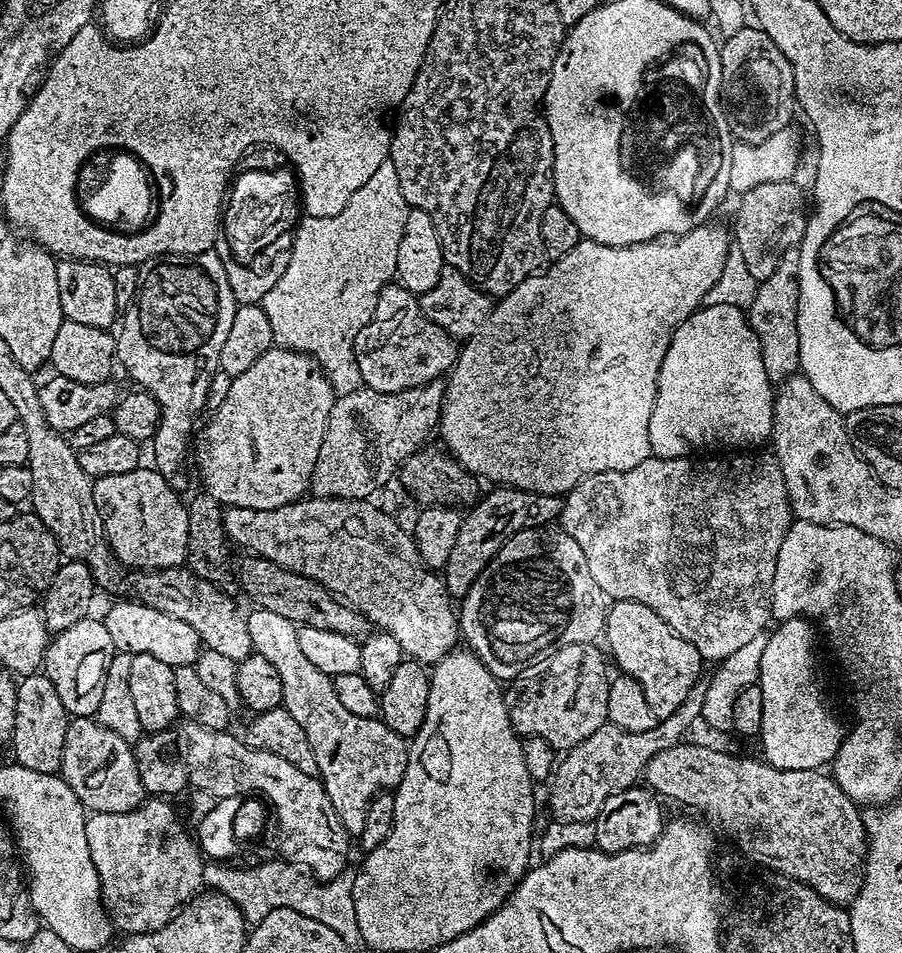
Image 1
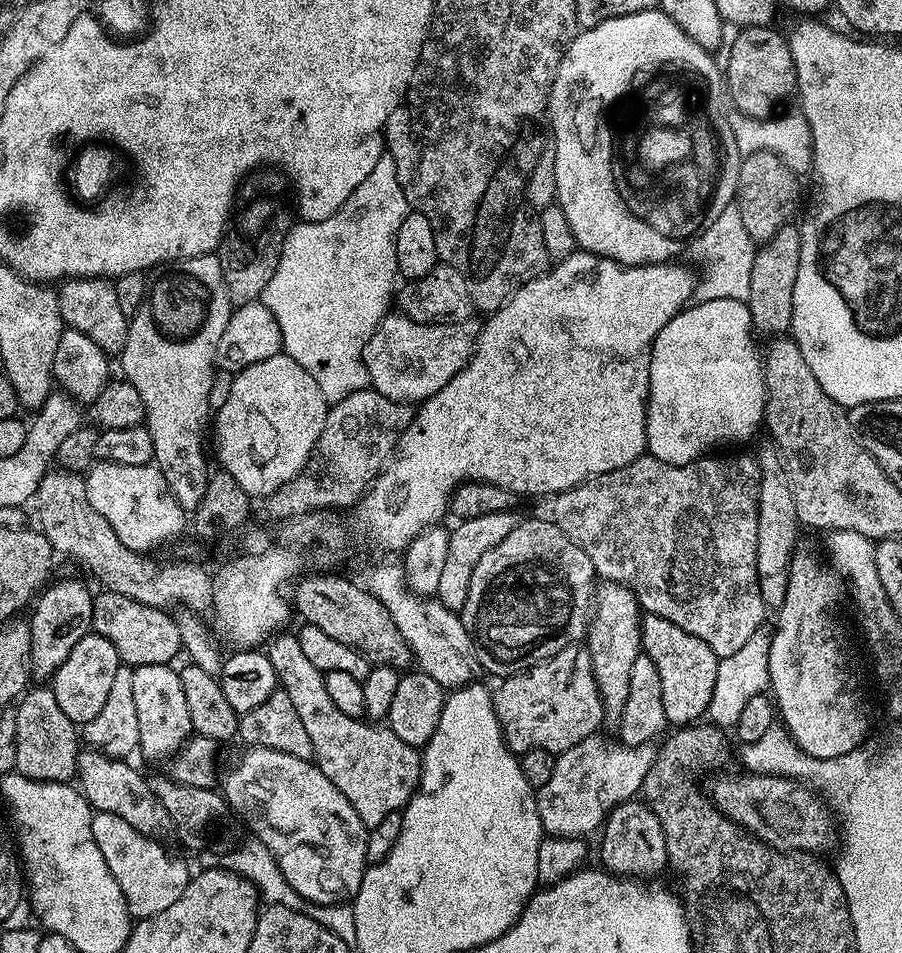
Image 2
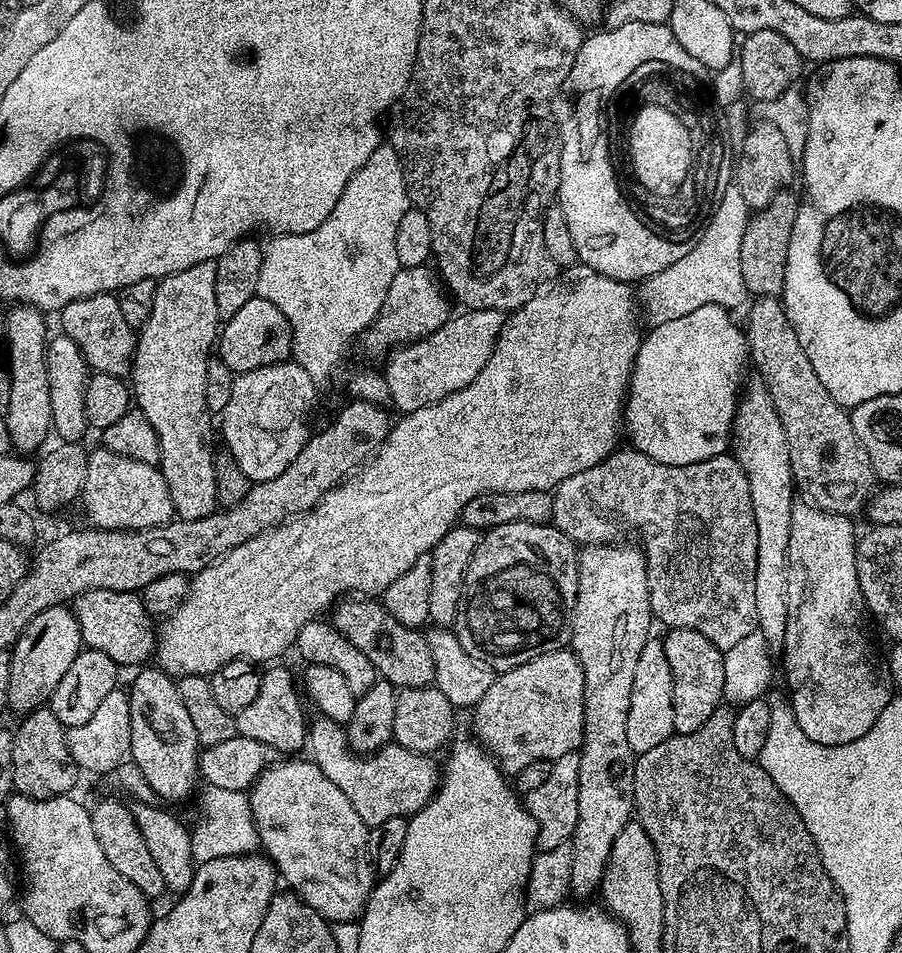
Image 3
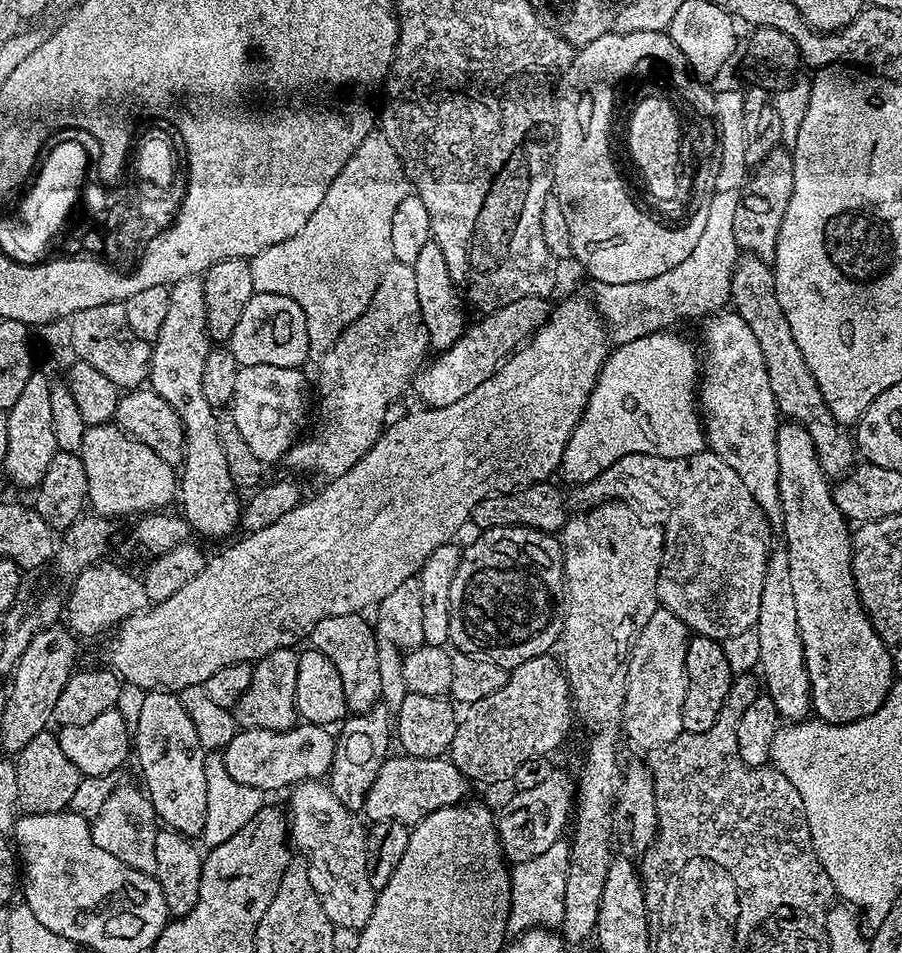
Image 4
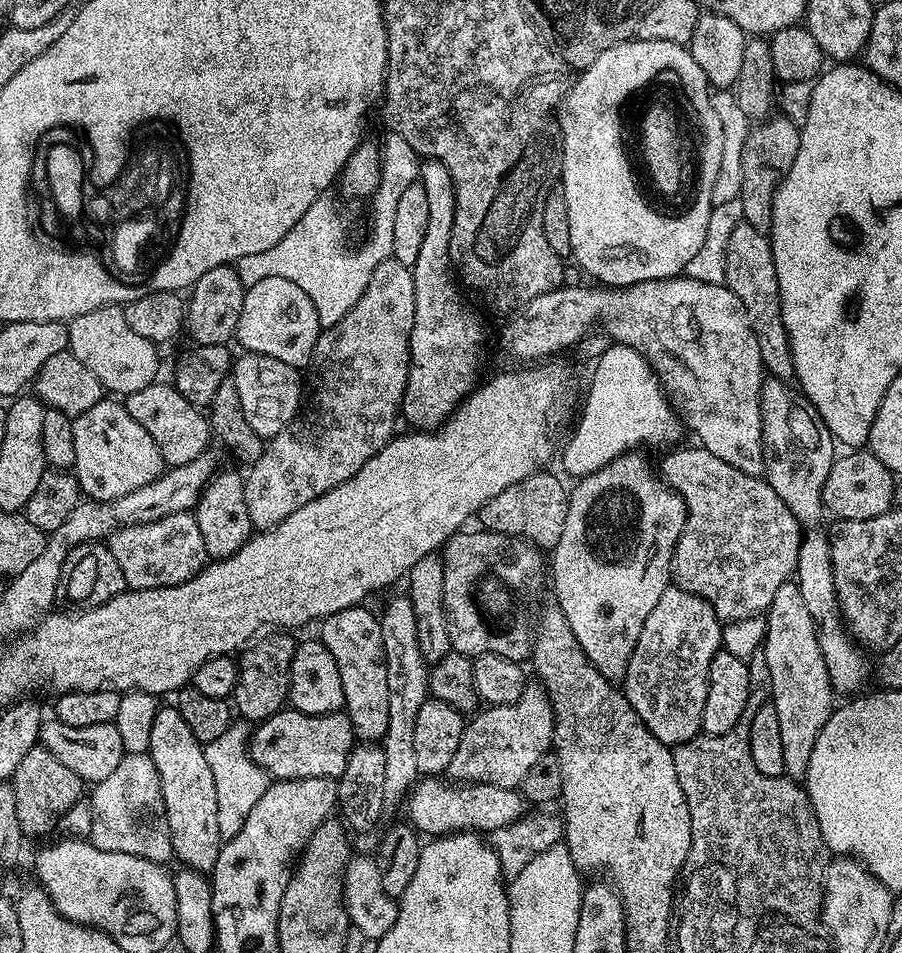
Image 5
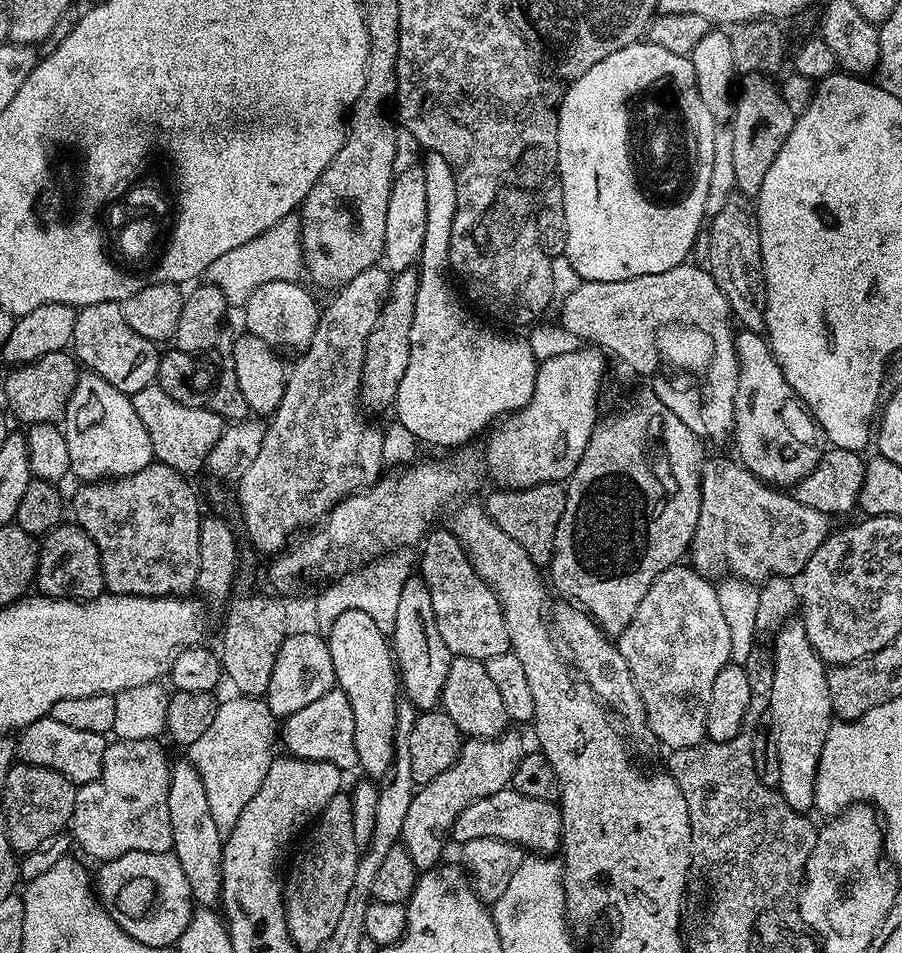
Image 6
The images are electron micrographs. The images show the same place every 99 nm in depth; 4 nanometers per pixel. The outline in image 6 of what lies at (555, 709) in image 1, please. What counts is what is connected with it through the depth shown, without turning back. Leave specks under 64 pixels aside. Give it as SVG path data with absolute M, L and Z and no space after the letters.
M505 730L499 736L487 738L468 738L460 745L460 755L449 768L442 770L438 778L429 784L419 785L412 793L410 810L402 822L402 834L399 843L410 854L410 862L418 870L427 870L441 863L444 852L444 839L449 839L452 823L478 798L498 794L512 783L512 775L518 766L526 747L520 736L513 730Z

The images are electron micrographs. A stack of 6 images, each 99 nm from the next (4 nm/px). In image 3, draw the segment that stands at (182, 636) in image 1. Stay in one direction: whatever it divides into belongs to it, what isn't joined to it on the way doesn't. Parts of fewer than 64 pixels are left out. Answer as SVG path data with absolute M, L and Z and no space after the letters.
M95 588L76 597L74 611L84 648L106 654L118 666L144 666L153 659L158 632L153 625L152 628L148 625L150 613L144 609L144 601L137 593Z

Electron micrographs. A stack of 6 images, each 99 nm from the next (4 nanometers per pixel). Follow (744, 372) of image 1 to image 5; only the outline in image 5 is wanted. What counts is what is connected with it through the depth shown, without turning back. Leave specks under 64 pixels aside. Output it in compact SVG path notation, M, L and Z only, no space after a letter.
M613 343L594 361L592 369L592 381L588 384L588 397L584 400L580 421L572 437L565 444L563 441L558 452L559 471L565 477L589 476L633 450L668 450L681 443L680 435L685 435L685 425L672 407L672 401L664 395L660 379L649 366L647 358L630 346Z

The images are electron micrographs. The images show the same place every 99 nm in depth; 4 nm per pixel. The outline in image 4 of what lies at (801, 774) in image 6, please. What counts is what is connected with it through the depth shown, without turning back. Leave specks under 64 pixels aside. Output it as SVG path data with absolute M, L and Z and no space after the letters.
M772 570L765 576L754 630L758 634L760 647L758 668L759 671L764 671L762 684L766 689L766 694L772 699L778 714L785 721L803 721L809 715L812 699L810 698L810 682L804 665L804 651L798 634L794 594L790 590L787 575L780 573L779 576L775 570Z

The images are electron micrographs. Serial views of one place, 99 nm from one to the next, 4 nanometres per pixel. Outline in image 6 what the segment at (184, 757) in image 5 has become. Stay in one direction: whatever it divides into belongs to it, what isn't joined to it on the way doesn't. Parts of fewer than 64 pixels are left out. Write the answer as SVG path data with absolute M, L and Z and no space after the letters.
M187 758L171 761L170 774L170 826L172 827L171 852L182 865L182 874L190 882L192 899L201 908L215 909L220 904L222 890L222 854L225 837L214 826L210 815L210 802L206 799L206 789L202 787L202 778L198 770Z

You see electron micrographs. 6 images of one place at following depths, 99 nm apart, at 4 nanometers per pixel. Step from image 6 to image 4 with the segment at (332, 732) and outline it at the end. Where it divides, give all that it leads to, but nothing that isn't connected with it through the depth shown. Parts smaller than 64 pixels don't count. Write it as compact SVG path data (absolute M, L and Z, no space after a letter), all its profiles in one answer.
M297 722L290 730L281 732L239 729L223 748L222 755L226 770L234 782L242 782L242 786L254 786L265 794L272 794L279 788L288 790L305 780L327 777L332 770L335 749L335 735L325 725Z

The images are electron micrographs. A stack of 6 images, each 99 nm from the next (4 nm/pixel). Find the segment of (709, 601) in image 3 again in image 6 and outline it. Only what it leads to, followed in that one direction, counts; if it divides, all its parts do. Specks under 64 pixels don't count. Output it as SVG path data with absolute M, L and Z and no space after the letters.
M711 457L700 469L700 513L690 549L691 567L709 578L727 574L763 582L769 576L799 577L810 554L828 537L830 517L802 506L795 495L787 496L787 491L764 483L743 463L733 460Z

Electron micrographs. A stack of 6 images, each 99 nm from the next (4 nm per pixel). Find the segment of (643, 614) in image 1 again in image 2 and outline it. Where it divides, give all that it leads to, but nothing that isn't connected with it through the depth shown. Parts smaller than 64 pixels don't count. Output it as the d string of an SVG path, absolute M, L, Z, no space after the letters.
M645 615L641 619L640 646L643 655L648 656L654 666L658 666L658 678L662 682L662 710L666 710L669 725L695 725L710 706L720 657L710 650L710 646L706 646L706 642L702 642L702 638L657 616Z

